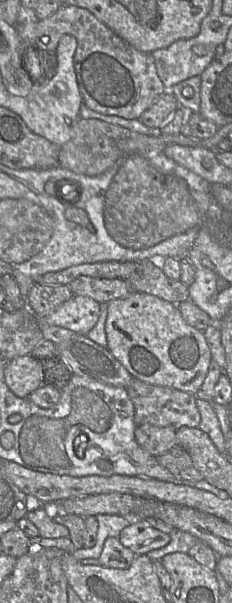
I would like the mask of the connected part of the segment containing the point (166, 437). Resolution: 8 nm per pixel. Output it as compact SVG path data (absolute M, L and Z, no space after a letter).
M142 424L136 426L134 434L138 445L154 457L177 444L176 430L169 427Z

